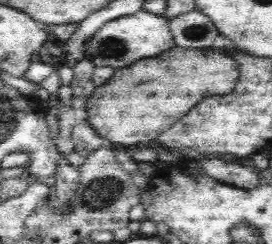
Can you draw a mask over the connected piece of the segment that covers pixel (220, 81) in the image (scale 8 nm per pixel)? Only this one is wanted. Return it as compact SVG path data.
M174 47L156 56L135 62L126 68L115 70L112 78L97 88L92 94L88 105L88 123L94 131L106 139L111 146L129 150L143 146L145 143L155 143L172 124L176 124L184 114L188 114L200 100L206 96L224 96L234 92L236 82L240 78L240 67L233 56L228 56L224 48L210 48L206 52L192 48Z

